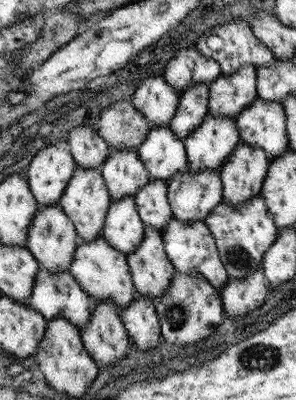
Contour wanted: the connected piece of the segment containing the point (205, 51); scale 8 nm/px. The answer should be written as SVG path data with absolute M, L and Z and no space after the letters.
M231 21L231 23L225 23L225 25L219 25L219 27L213 27L213 29L205 31L197 39L195 49L203 57L211 57L213 61L217 61L221 73L225 73L225 75L237 73L245 65L255 65L255 69L259 69L259 67L271 67L277 61L273 51L263 47L263 43L259 43L259 39L255 39L255 31L245 21Z

